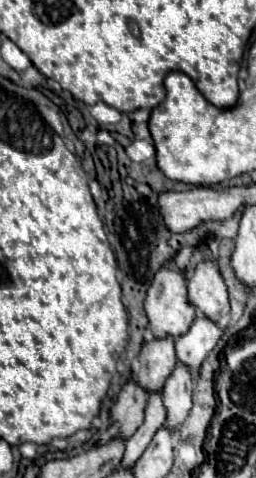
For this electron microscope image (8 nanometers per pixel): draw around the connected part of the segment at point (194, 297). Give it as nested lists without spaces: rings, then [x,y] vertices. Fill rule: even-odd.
[[[217,259],[201,261],[189,269],[189,301],[197,307],[197,313],[205,313],[213,321],[223,323],[229,315],[229,291],[219,269]]]

